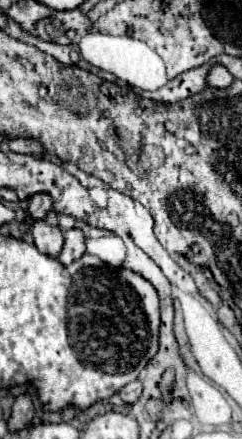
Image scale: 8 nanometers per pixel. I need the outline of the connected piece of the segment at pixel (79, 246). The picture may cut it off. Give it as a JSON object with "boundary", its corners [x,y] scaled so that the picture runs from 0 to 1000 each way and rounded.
{"boundary":[[[326,522],[269,526],[260,540],[269,540],[269,558],[260,558],[260,572],[236,581],[236,595],[260,599],[260,604],[293,604],[326,585],[343,585],[343,576],[351,576],[351,540],[343,540],[343,531]]]}

